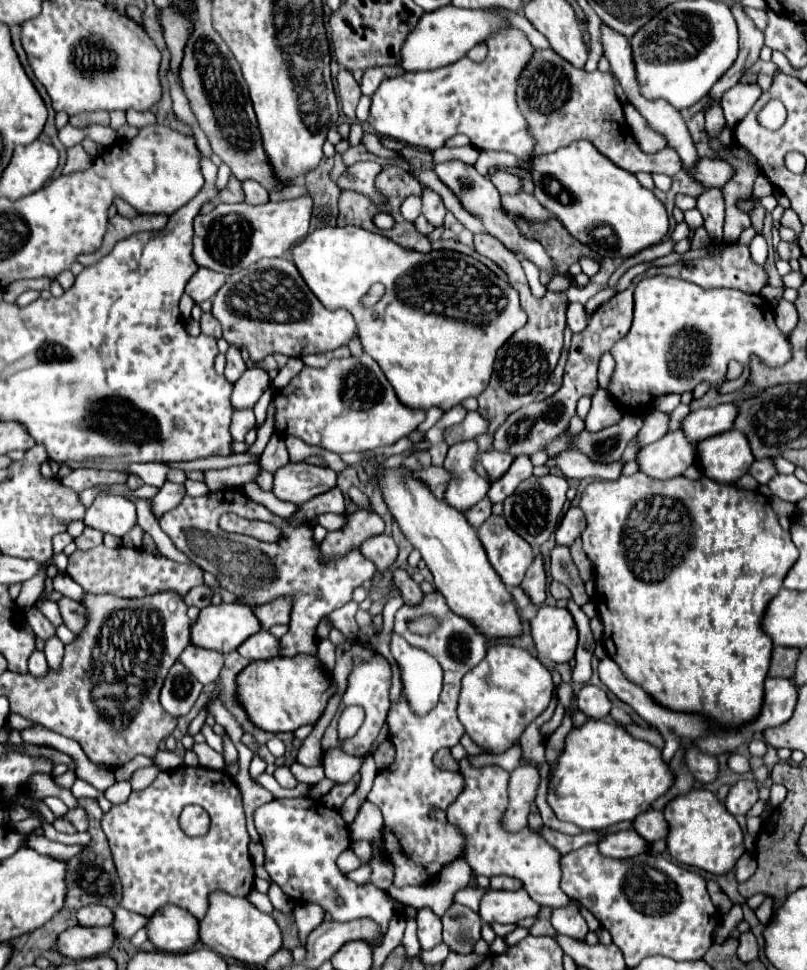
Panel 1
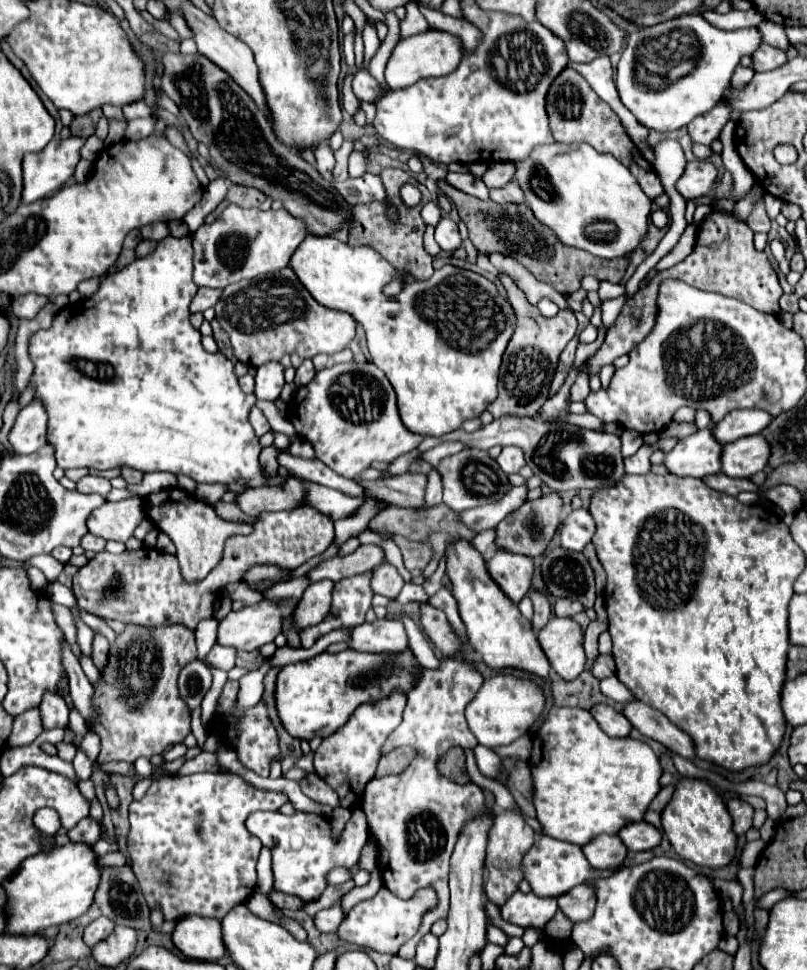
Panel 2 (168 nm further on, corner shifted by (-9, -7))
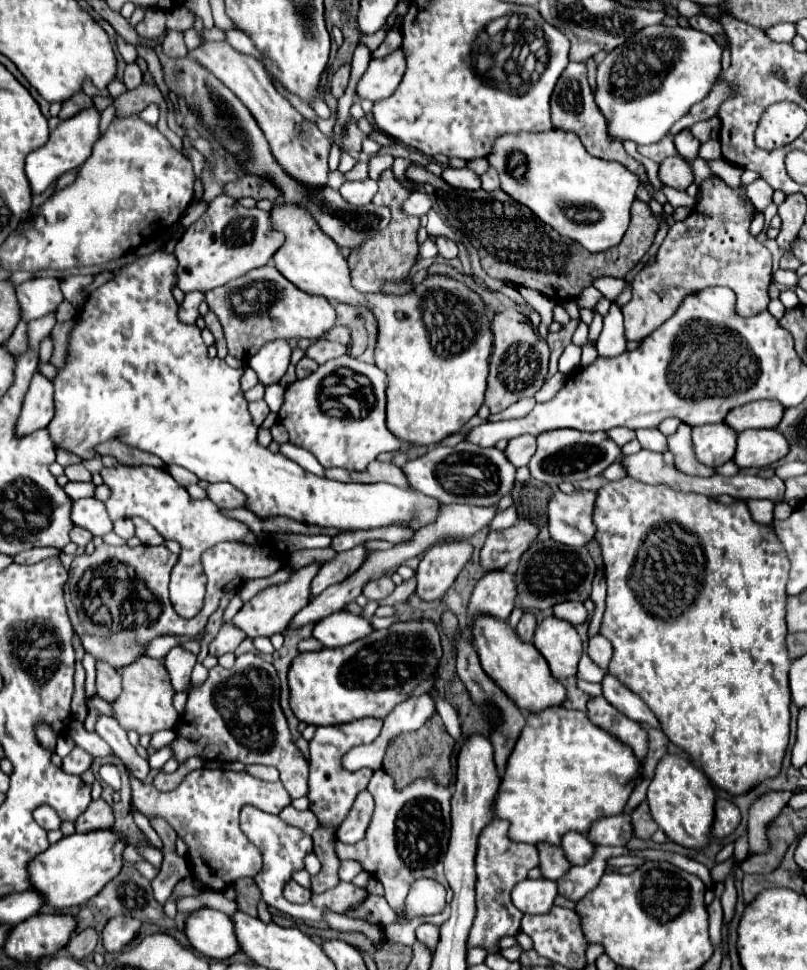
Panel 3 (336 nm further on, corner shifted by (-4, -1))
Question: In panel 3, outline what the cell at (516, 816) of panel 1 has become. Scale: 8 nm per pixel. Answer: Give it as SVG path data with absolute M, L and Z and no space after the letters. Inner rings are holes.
M493 819L479 835L477 841L477 857L475 857L475 891L477 891L477 917L473 921L473 927L467 937L467 949L479 947L487 953L499 953L501 945L499 941L507 935L515 937L521 931L521 917L523 913L515 909L511 903L511 889L527 879L529 869L539 865L539 851L533 845L515 843L507 839L509 823L501 819Z

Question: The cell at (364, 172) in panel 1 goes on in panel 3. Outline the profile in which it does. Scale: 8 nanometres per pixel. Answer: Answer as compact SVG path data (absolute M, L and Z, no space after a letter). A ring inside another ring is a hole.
M365 179L365 181L345 181L339 189L341 197L345 197L345 201L349 201L349 205L353 207L363 207L369 205L377 193L377 183L373 179Z

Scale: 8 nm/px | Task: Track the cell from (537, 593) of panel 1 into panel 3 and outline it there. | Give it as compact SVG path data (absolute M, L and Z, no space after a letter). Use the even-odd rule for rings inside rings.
M523 613L519 625L517 625L517 635L521 641L531 641L533 639L533 633L535 633L535 627L537 627L537 619L533 613Z

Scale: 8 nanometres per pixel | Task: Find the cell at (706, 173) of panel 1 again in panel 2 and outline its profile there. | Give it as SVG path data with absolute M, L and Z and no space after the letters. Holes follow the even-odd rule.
M696 159L686 165L686 171L676 183L676 187L686 199L700 199L712 191L716 179L718 179L718 169L708 159L704 161Z

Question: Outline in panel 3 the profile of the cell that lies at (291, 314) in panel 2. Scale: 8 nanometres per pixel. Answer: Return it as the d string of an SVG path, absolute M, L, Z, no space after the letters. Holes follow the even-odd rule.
M271 263L207 293L209 309L219 317L229 355L247 363L271 339L321 339L337 321L325 297L309 295L287 281Z

